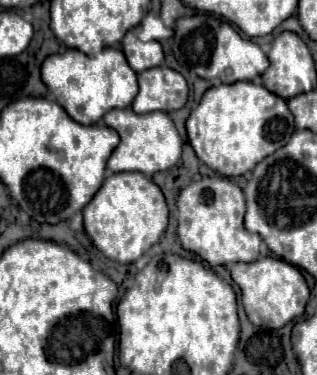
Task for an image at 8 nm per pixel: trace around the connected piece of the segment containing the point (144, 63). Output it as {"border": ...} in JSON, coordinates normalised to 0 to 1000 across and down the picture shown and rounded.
{"border":[[[423,75],[385,101],[385,133],[391,133],[391,149],[410,171],[410,181],[423,192],[454,192],[467,181],[505,176],[511,160],[517,160],[517,139],[511,139],[505,112],[448,112],[448,107],[435,107],[429,101],[435,80],[442,75]]]}

